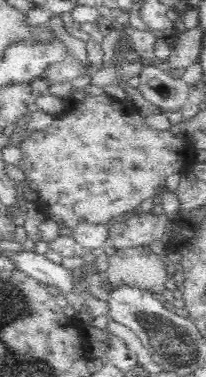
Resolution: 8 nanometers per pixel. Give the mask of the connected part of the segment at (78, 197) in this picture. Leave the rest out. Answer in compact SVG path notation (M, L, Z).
M95 95L89 96L85 99L85 103L81 105L72 105L67 107L64 113L61 113L59 117L53 118L52 124L49 124L45 129L31 130L29 134L24 134L24 141L19 146L21 153L23 153L23 159L17 167L25 174L27 179L33 184L39 186L37 190L39 198L43 202L43 211L45 211L45 217L50 218L57 222L59 227L69 228L71 231L80 225L82 222L94 224L94 225L111 225L117 217L125 215L130 211L135 211L137 207L141 207L141 203L146 199L159 197L161 193L167 188L167 177L173 175L179 171L179 166L182 163L182 154L187 153L189 142L187 139L177 137L168 130L157 130L155 127L149 127L146 124L145 119L141 114L127 113L125 105L112 101L109 96Z

